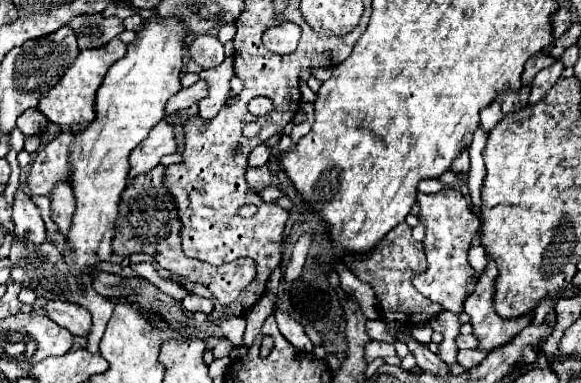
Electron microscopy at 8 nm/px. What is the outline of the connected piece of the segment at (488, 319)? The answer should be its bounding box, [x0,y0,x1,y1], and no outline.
[465,262,533,350]

